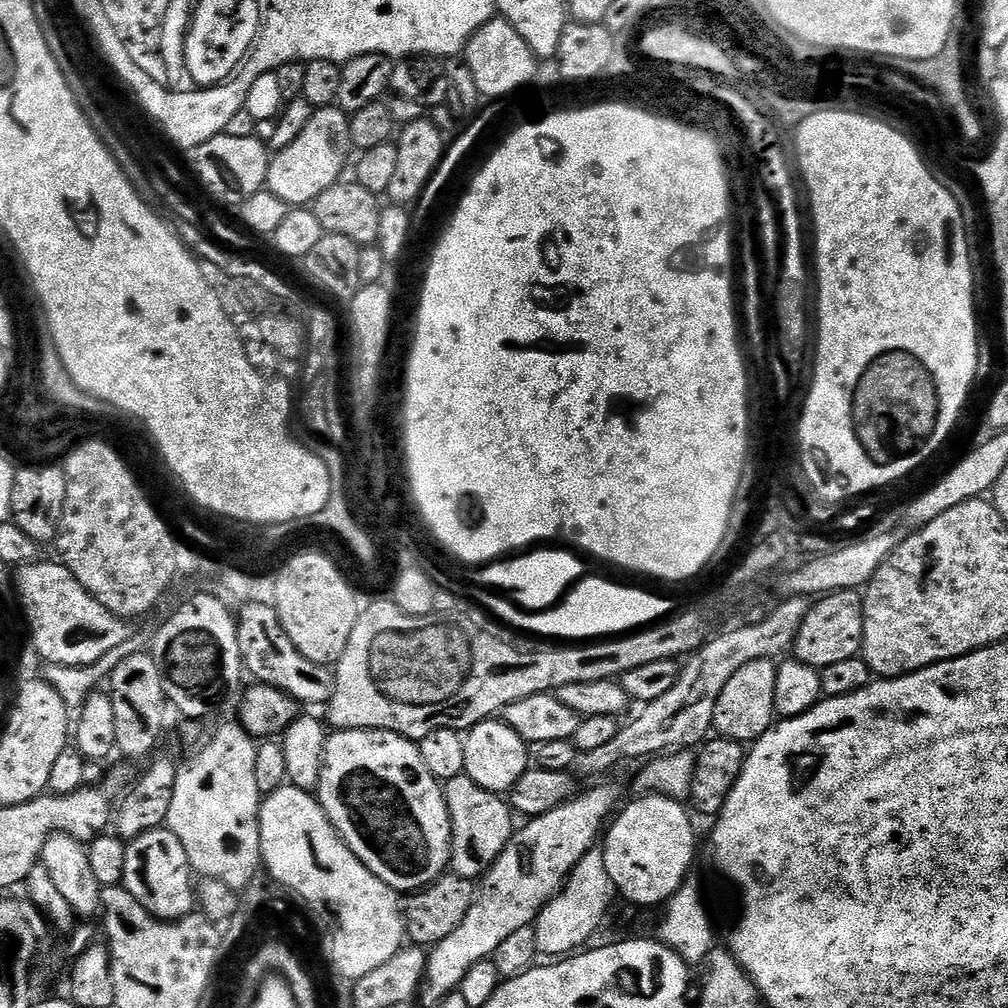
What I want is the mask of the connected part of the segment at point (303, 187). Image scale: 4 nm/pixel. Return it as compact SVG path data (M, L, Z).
M338 106L317 108L313 111L306 130L286 146L286 150L272 156L272 165L268 167L267 191L278 194L290 206L308 206L330 186L341 183L344 167L348 164L348 155L354 152L350 134L349 113Z

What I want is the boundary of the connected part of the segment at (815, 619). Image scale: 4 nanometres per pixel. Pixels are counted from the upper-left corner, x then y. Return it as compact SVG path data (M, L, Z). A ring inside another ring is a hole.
M859 591L837 592L830 596L817 599L808 609L798 630L794 645L795 659L802 661L811 668L825 668L834 662L842 662L845 658L854 658L861 655L864 647L864 605Z

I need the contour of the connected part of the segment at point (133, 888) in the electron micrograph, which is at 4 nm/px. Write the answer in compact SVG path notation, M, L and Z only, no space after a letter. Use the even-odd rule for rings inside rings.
M166 827L150 830L127 845L122 886L160 920L180 920L193 915L194 873L186 850Z

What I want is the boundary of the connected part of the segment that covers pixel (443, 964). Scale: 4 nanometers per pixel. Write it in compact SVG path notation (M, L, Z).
M604 784L601 788L582 792L546 814L531 817L525 823L528 825L513 835L511 844L506 846L494 866L483 876L474 906L462 920L462 926L458 926L450 938L435 945L427 957L422 997L428 1006L436 1005L442 997L457 991L469 970L478 962L492 957L498 946L514 934L514 930L535 925L540 911L563 888L574 866L578 866L584 855L597 847L606 821L617 808L615 790Z

